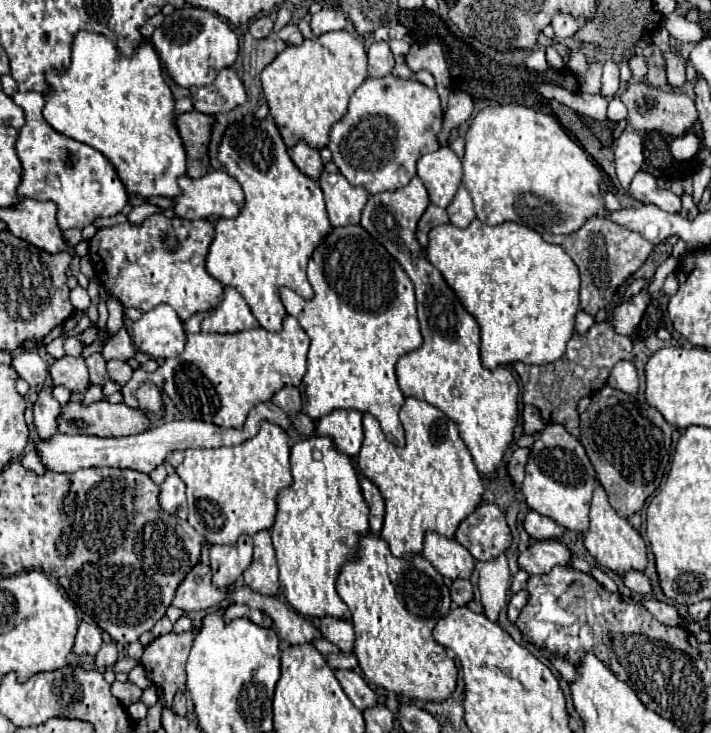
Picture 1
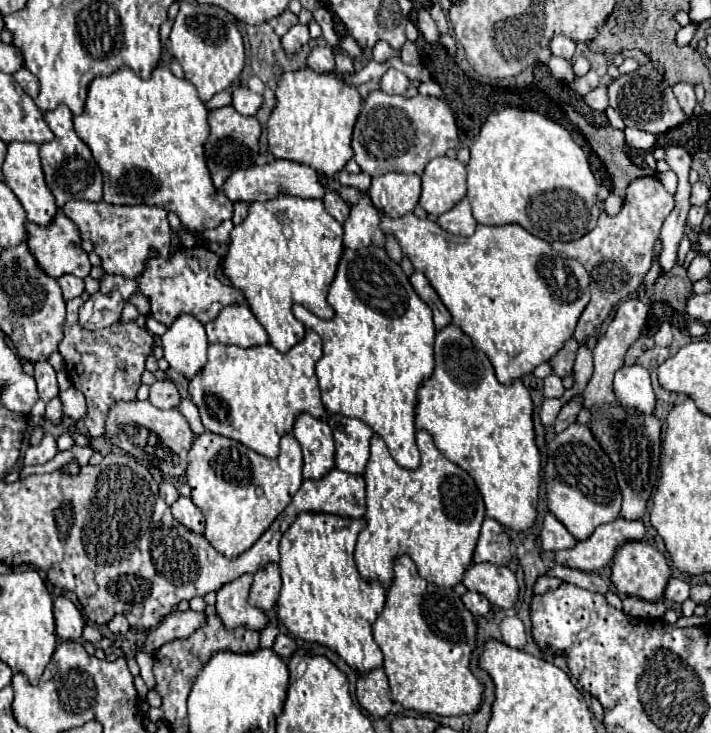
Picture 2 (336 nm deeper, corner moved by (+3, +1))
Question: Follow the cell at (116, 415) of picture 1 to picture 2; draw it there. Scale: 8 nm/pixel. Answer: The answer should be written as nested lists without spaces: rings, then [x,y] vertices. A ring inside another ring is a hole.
[[[118,401],[110,407],[106,415],[104,439],[110,445],[122,447],[128,455],[136,457],[138,461],[150,463],[158,467],[168,477],[180,477],[188,463],[188,449],[192,447],[194,433],[190,431],[186,419],[180,415],[178,409],[158,409],[150,401]]]

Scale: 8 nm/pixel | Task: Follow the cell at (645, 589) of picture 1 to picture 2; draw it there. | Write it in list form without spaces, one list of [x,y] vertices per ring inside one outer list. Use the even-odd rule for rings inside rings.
[[[670,579],[668,585],[666,585],[666,589],[664,589],[664,601],[680,605],[684,599],[688,599],[688,593],[690,593],[690,587],[684,581]]]

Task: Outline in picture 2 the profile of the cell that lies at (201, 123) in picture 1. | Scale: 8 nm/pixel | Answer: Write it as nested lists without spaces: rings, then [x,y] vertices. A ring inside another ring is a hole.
[[[232,105],[220,107],[210,111],[208,115],[210,123],[210,137],[206,141],[204,153],[206,153],[206,165],[212,175],[214,187],[220,187],[224,179],[234,171],[234,169],[246,169],[252,167],[256,157],[258,157],[258,137],[260,137],[260,123],[256,117],[244,117],[234,111]]]

